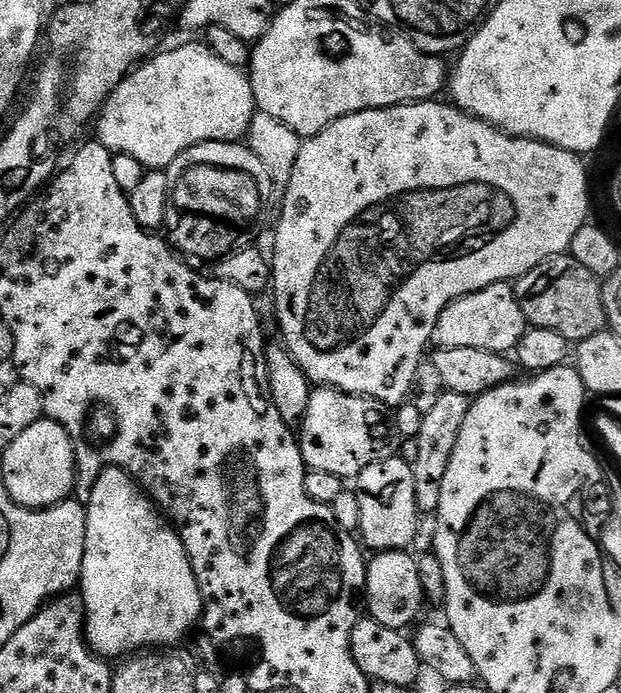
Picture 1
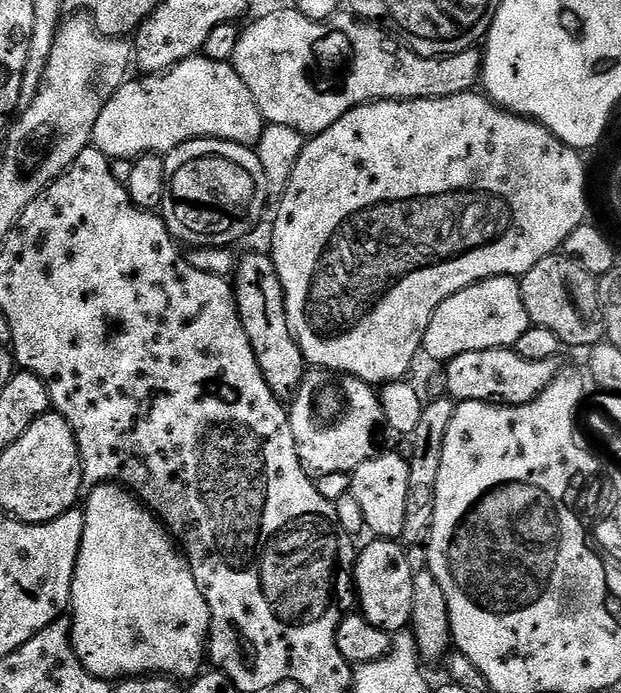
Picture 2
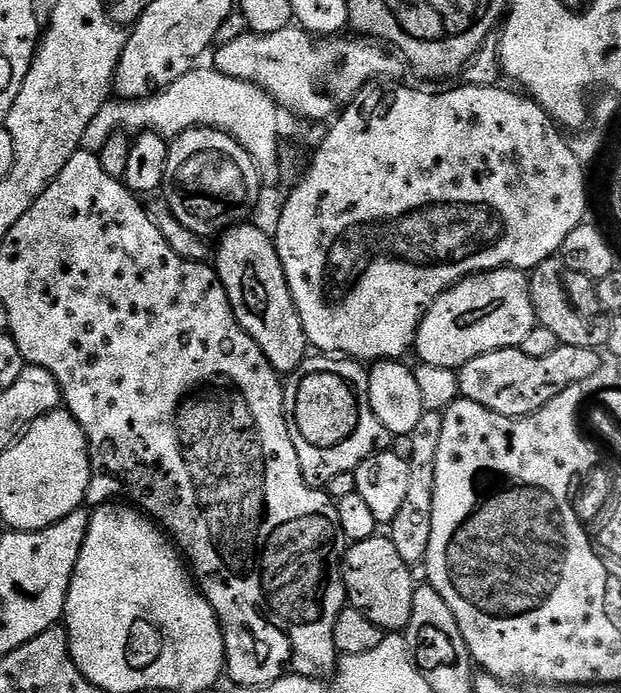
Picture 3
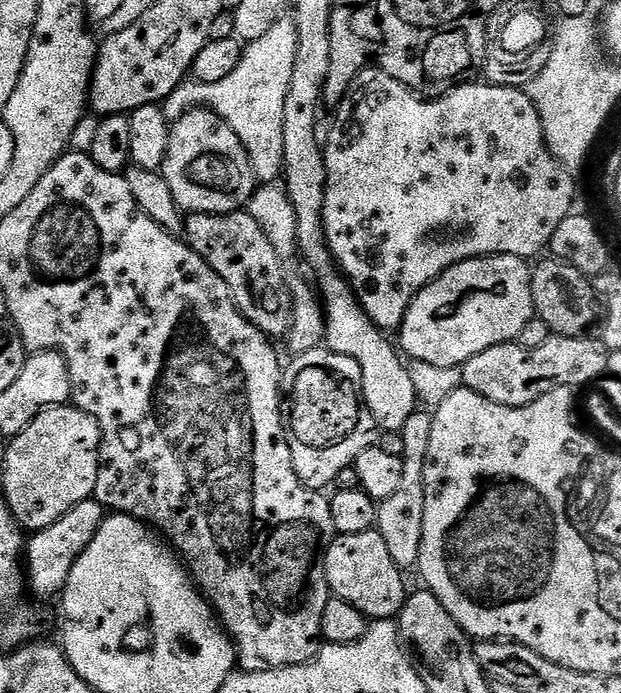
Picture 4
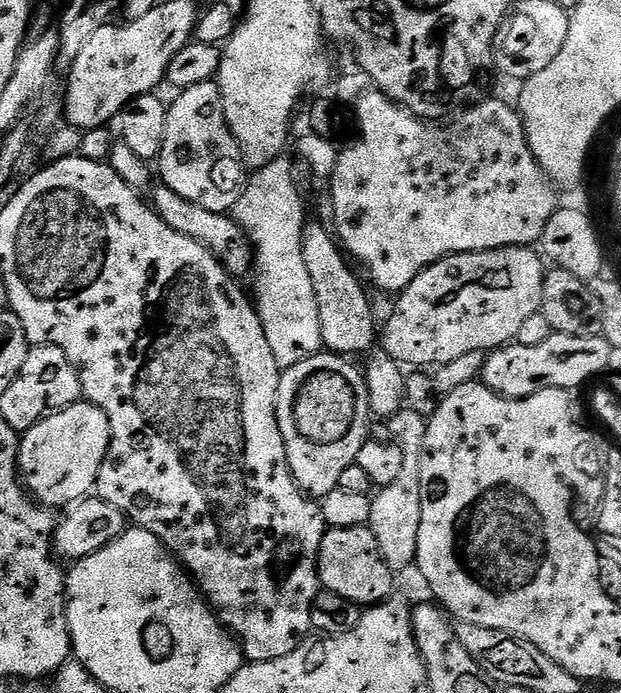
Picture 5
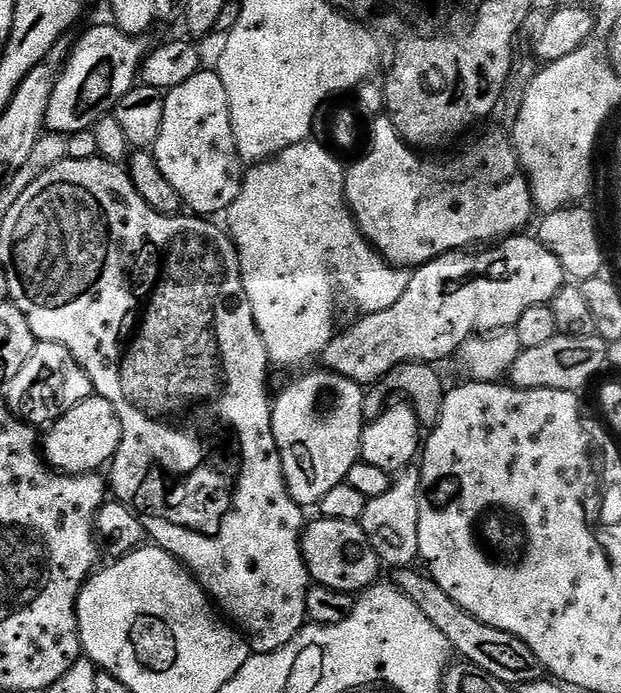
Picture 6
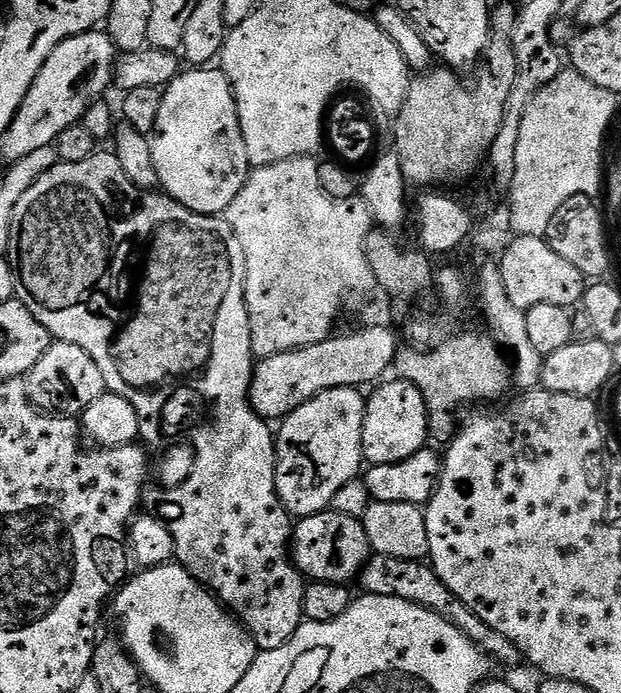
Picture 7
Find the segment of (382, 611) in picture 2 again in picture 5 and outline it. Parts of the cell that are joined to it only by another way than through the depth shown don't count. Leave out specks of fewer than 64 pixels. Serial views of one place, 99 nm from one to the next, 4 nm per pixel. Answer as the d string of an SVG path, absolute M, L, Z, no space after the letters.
M366 526L350 530L328 528L322 538L318 554L318 570L323 591L342 594L342 598L355 604L361 606L380 604L393 595L394 573L386 566L382 550L378 550L378 542Z

